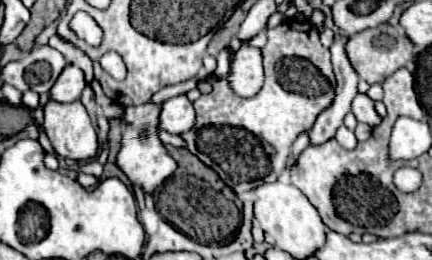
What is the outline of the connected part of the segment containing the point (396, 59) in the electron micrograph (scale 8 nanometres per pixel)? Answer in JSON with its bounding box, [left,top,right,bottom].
[346,24,414,84]

